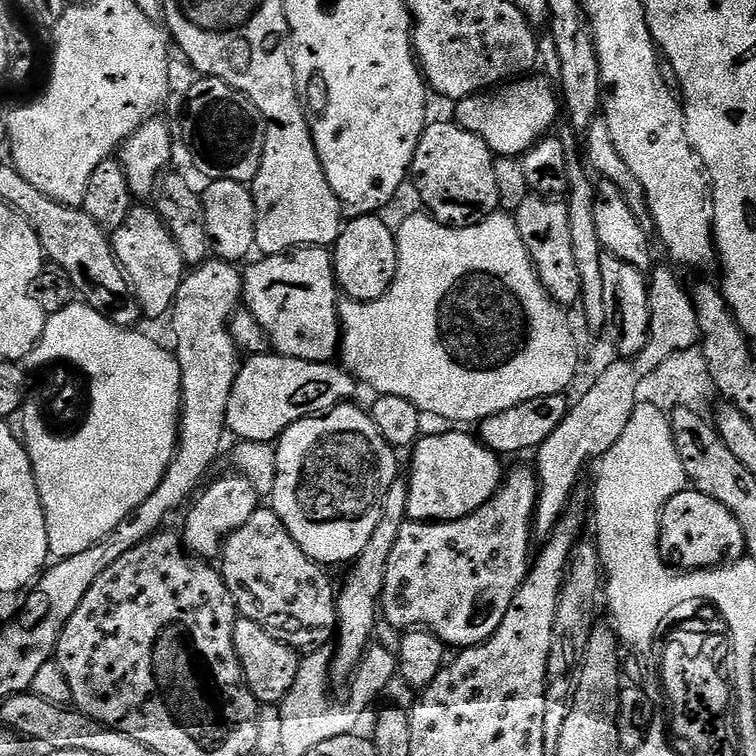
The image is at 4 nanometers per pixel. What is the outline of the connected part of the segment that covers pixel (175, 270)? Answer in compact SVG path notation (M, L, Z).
M133 206L122 225L111 233L110 239L116 261L128 277L141 313L152 320L159 316L167 317L176 303L176 295L186 275L186 265L182 262L182 254L178 254L178 246L174 246L174 238L164 225L160 213L152 206Z

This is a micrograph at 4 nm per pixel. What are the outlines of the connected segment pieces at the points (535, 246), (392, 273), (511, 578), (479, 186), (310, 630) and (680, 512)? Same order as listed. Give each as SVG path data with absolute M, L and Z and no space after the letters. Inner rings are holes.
M530 194L526 198L526 202L522 202L522 206L518 206L514 219L518 226L518 234L522 234L522 242L530 254L532 265L536 267L536 273L545 290L561 306L569 306L568 304L579 305L580 295L582 294L582 274L578 274L578 261L574 258L574 246L570 239L570 214L568 213L567 203L556 198Z
M375 213L351 217L332 246L337 287L347 299L376 301L392 288L400 265L399 241L393 227L391 230L381 218Z
M531 467L528 468L516 468L507 473L505 475L500 488L495 492L490 499L482 505L478 510L474 510L474 514L470 514L466 518L462 518L461 520L445 520L443 522L406 522L402 526L402 530L398 534L398 542L394 542L394 551L390 554L390 562L386 562L386 578L384 579L384 598L382 601L382 616L386 621L388 619L388 624L392 628L400 628L399 630L427 630L429 632L433 632L433 634L440 639L443 644L445 644L449 649L456 648L455 650L463 650L465 648L476 648L480 644L485 644L491 636L496 633L498 630L498 626L502 626L502 620L506 618L506 612L510 610L510 606L514 602L514 598L518 594L518 590L524 584L525 578L528 577L528 570L530 567L530 561L534 556L534 548L532 552L532 540L534 541L534 521L536 518L536 500L540 494L540 482L538 476L535 471Z
M455 122L449 124L429 123L416 147L410 173L411 183L416 183L416 192L425 204L433 220L446 224L449 228L468 228L494 215L500 208L498 178L494 178L494 154L473 132L468 132Z
M261 506L246 522L246 526L235 528L228 535L219 553L218 571L224 578L224 585L236 603L237 613L250 622L258 622L266 634L278 638L278 642L290 645L297 650L315 650L333 643L336 635L336 598L337 589L332 588L332 580L325 569L306 555L294 542L286 526L273 512L271 507Z
M693 488L679 492L663 508L659 546L665 563L685 571L719 567L743 559L747 553L742 526L730 510Z

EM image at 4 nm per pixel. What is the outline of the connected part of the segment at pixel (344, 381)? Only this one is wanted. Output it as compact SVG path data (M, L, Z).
M279 354L247 357L240 365L240 380L242 382L238 382L230 394L227 431L231 435L233 432L237 441L250 442L275 442L294 422L311 416L323 416L331 408L351 401L358 389L356 377L339 363L319 364Z

